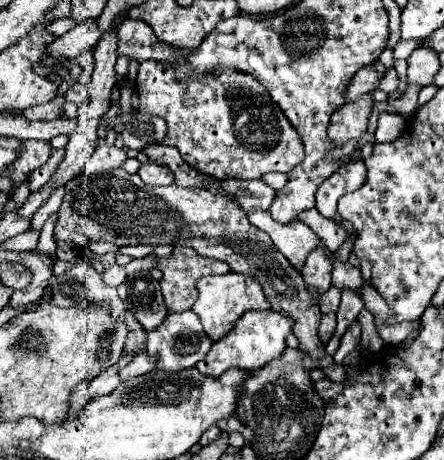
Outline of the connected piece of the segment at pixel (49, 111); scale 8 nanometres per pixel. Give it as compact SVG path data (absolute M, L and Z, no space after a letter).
M56 95L52 103L44 103L44 105L30 107L28 111L24 111L24 117L30 121L52 121L62 115L62 107L64 107L64 97Z

